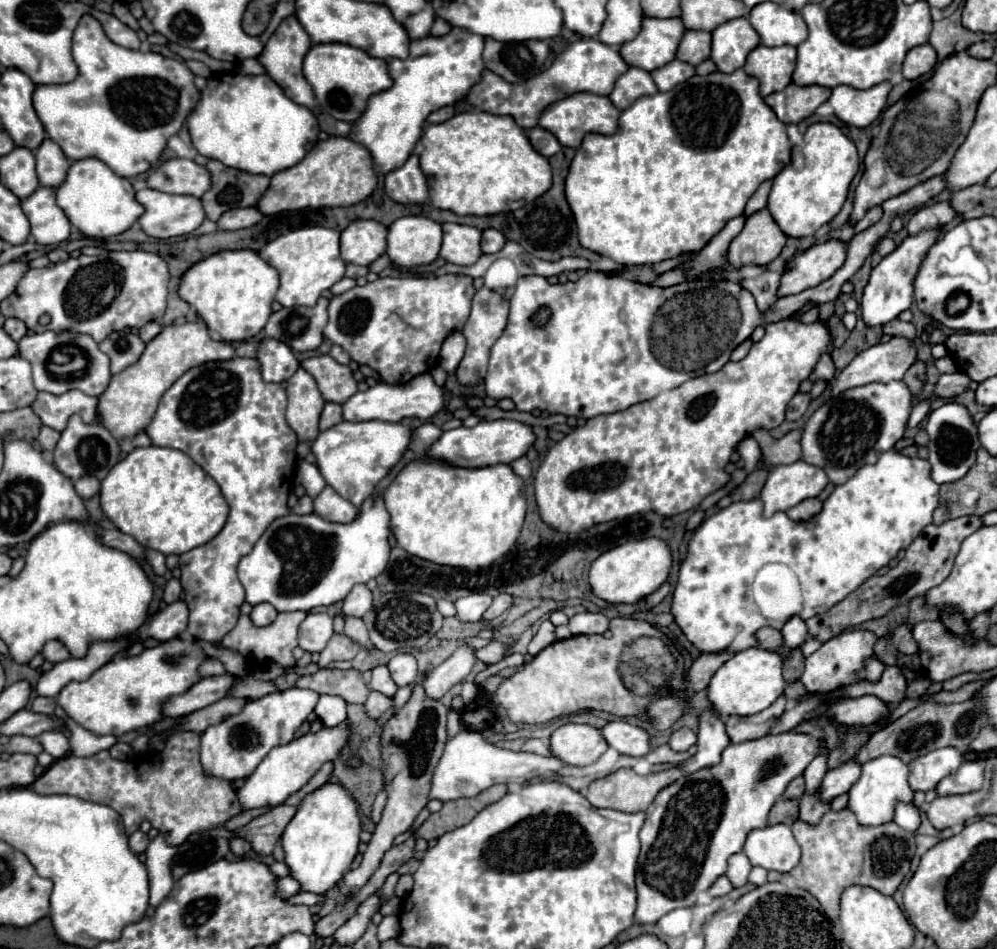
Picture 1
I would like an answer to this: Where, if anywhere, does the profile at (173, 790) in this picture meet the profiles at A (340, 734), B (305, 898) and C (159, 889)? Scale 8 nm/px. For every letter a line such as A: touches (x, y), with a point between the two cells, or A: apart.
A: touches (238, 800)
B: apart
C: touches (167, 842)

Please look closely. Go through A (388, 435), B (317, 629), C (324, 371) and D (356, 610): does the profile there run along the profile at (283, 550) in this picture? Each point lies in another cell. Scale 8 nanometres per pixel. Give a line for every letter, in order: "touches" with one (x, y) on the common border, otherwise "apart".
A: touches (365, 499)
B: touches (314, 610)
C: apart
D: touches (351, 589)

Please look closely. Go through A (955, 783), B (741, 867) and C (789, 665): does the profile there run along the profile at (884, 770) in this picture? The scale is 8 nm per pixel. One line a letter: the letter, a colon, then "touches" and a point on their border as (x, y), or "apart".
A: apart
B: apart
C: apart

